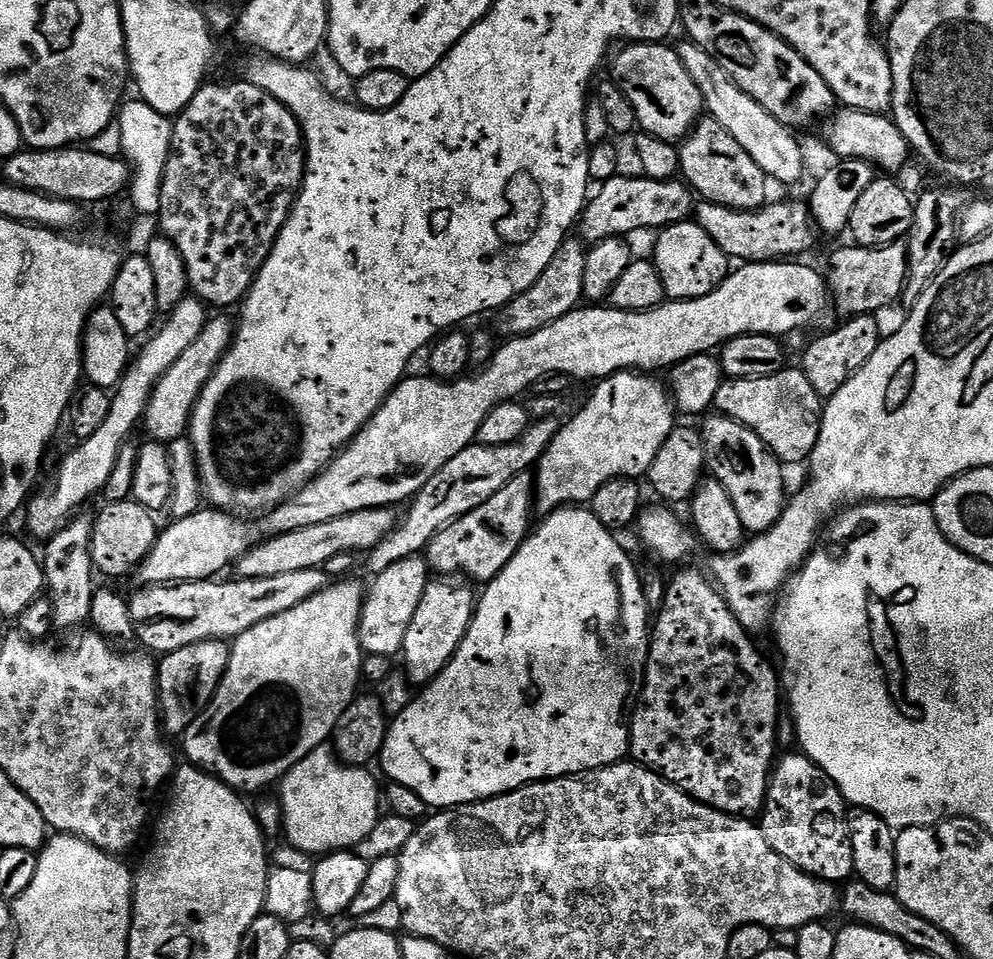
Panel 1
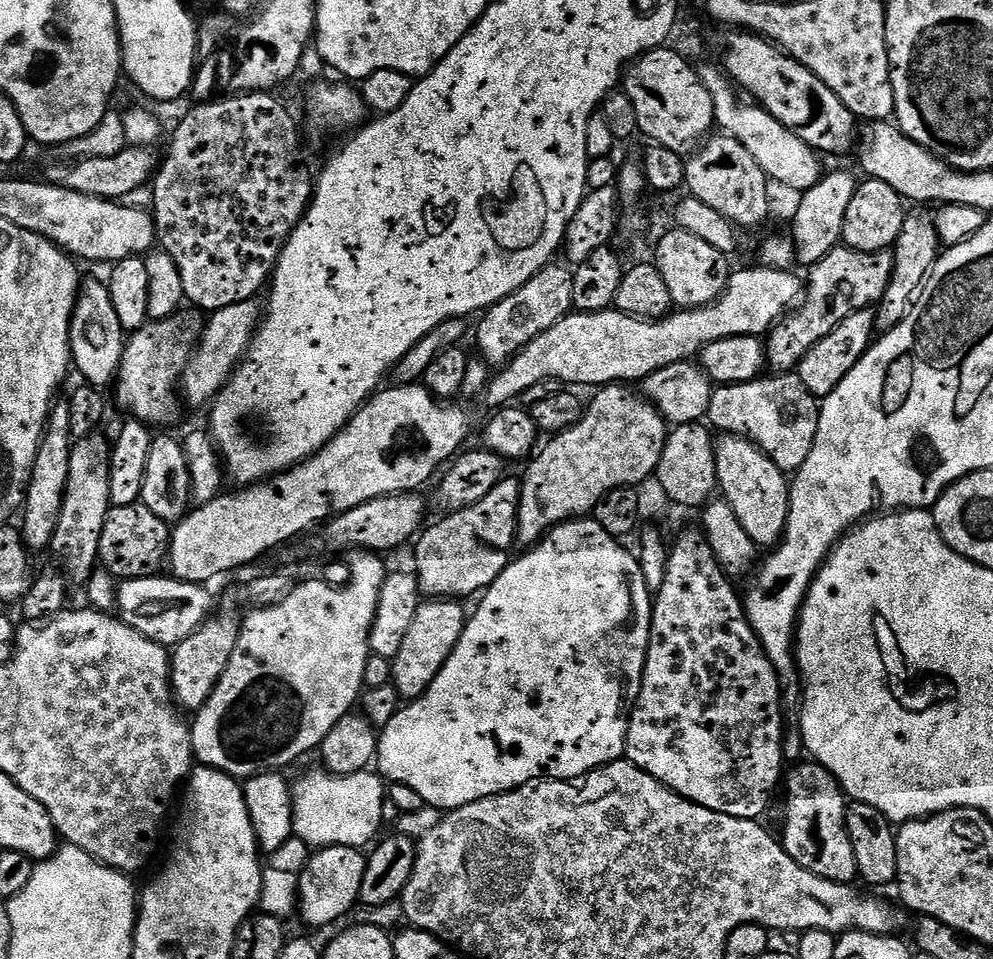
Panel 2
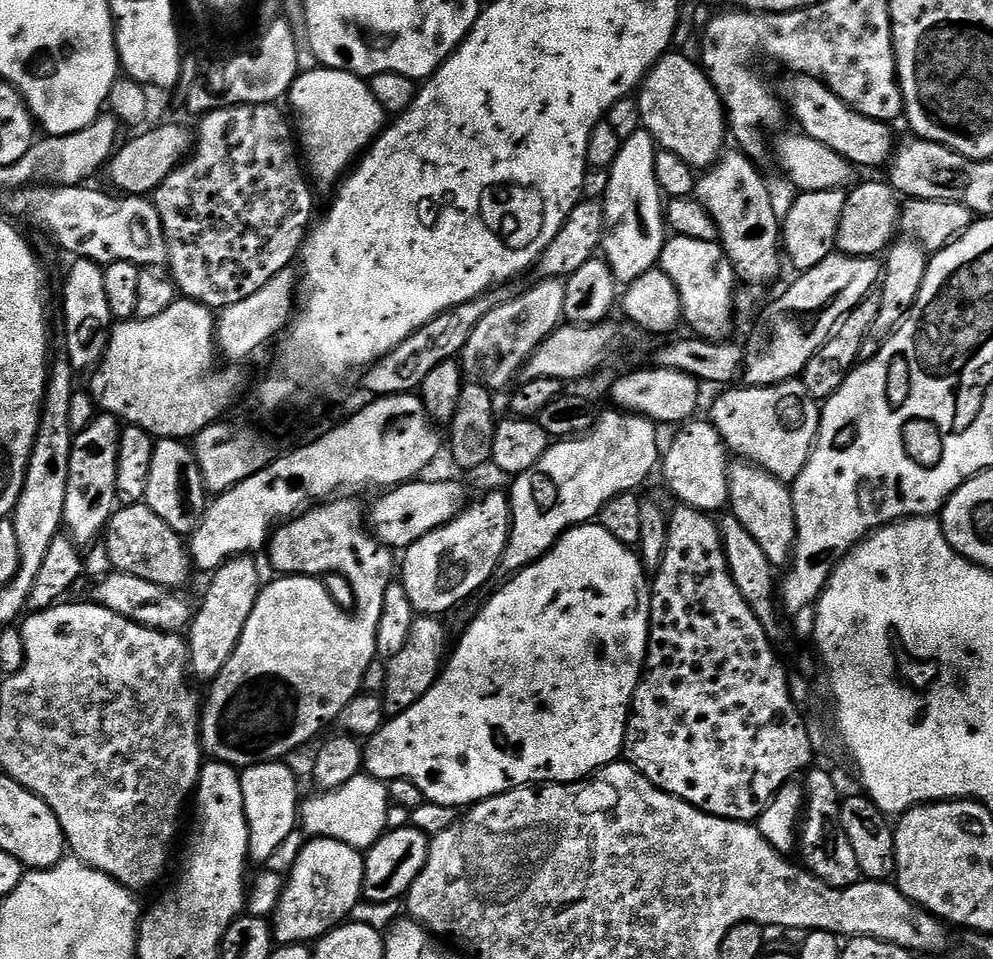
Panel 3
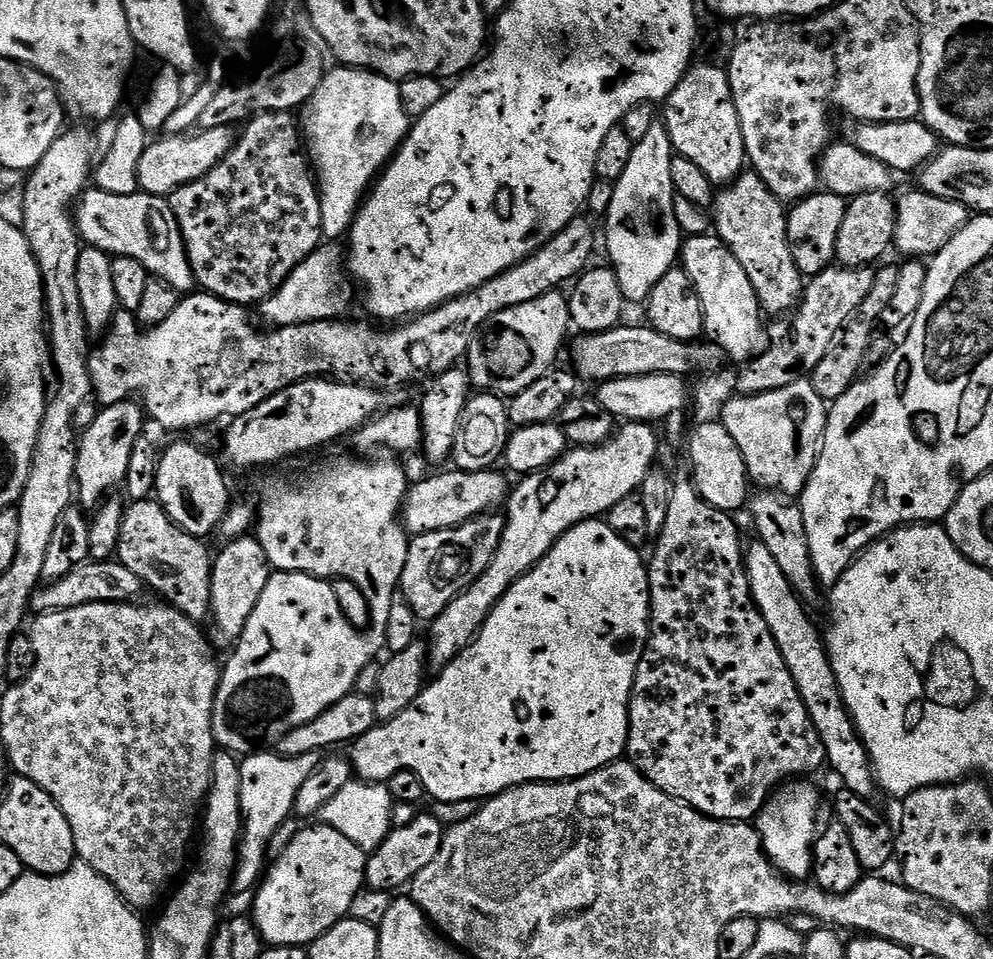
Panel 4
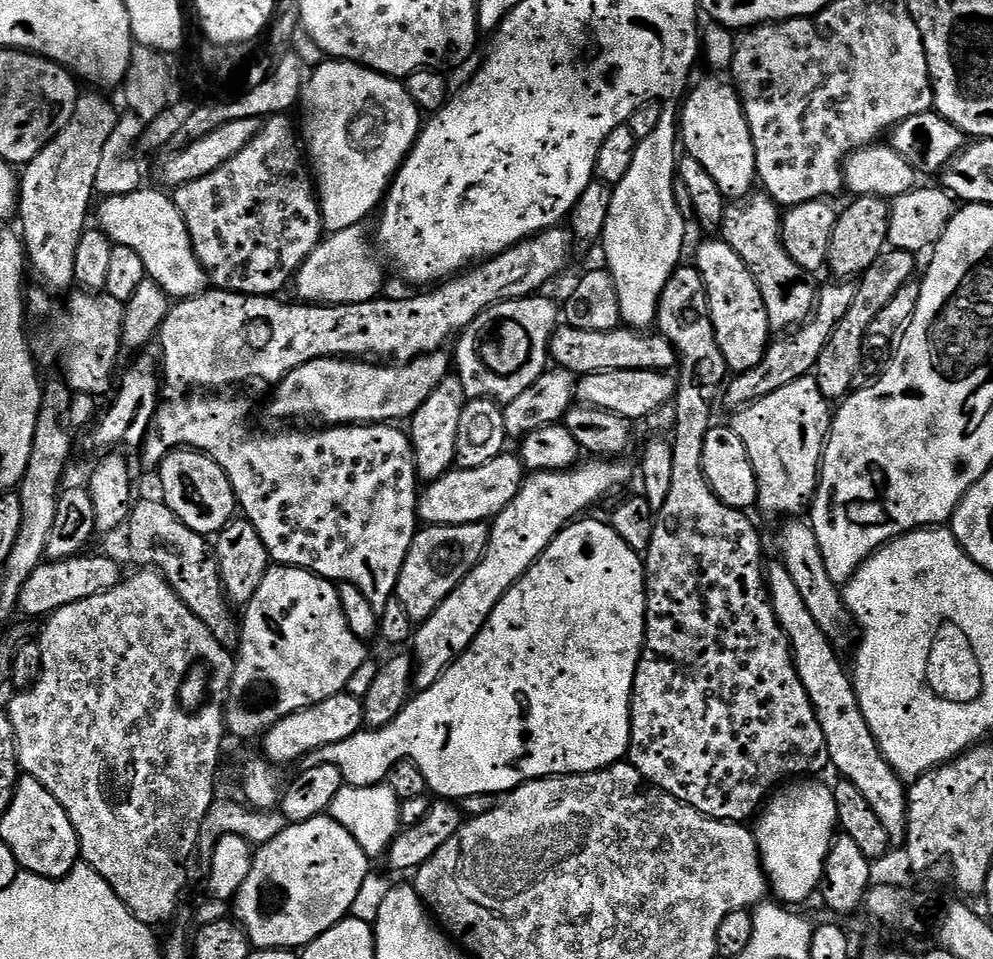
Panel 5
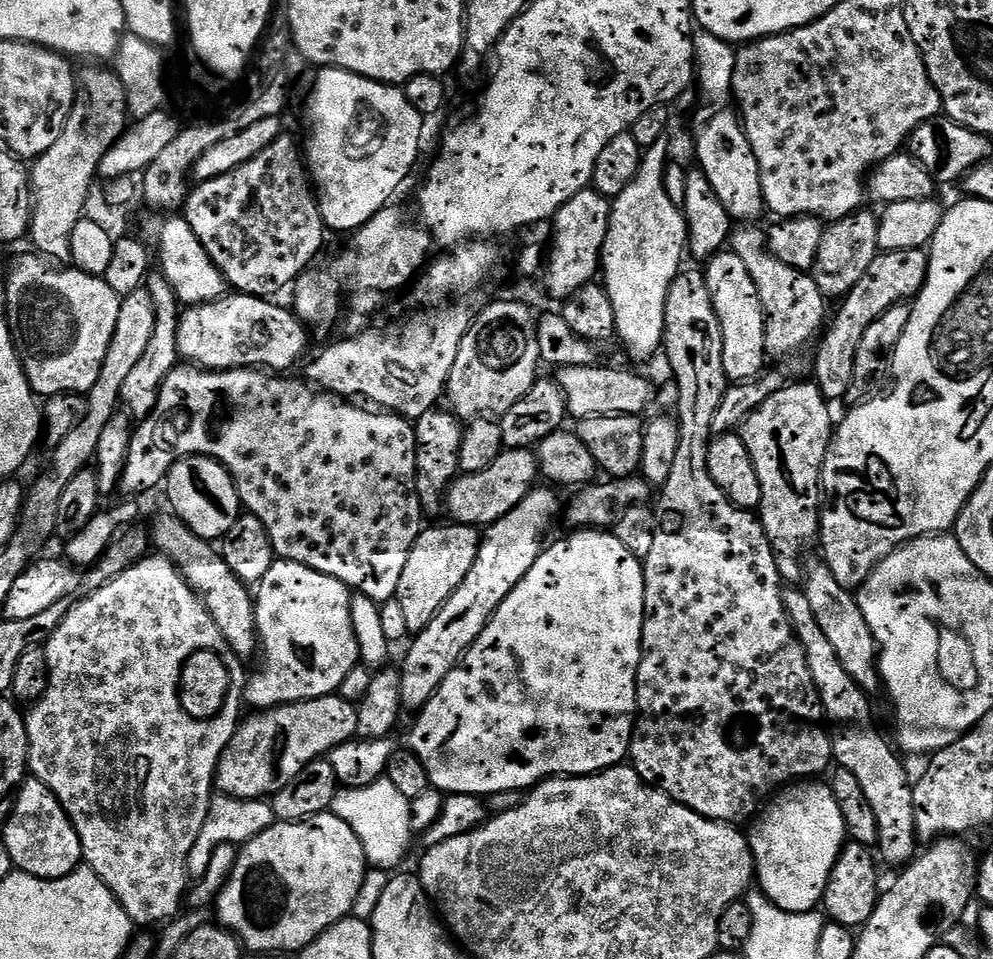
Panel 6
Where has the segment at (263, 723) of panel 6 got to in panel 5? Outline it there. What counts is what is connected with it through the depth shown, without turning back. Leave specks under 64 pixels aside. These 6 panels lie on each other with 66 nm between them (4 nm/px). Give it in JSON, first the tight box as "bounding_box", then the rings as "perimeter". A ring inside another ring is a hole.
{"bounding_box":[262,691,364,765],"perimeter":[[[342,691],[306,710],[282,718],[282,722],[275,724],[263,737],[264,751],[262,752],[273,765],[292,763],[295,765],[312,751],[327,749],[329,744],[342,742],[342,738],[350,738],[364,727],[363,699],[358,696],[349,696],[347,691]]]}

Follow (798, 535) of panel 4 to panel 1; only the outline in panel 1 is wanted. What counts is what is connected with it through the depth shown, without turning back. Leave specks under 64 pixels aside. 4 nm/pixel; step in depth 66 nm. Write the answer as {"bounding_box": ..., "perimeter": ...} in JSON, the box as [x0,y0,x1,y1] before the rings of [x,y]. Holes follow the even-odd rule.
{"bounding_box":[702,414,786,534],"perimeter":[[[712,414],[707,417],[702,435],[704,437],[704,463],[711,479],[716,480],[730,494],[730,502],[738,509],[738,518],[749,533],[763,534],[780,520],[786,507],[784,496],[784,472],[781,461],[742,422],[728,416]]]}

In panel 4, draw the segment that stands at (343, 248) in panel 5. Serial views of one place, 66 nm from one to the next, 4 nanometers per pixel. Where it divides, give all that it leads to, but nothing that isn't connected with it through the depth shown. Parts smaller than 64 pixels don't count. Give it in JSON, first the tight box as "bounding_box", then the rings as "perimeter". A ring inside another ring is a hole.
{"bounding_box":[258,242,353,328],"perimeter":[[[324,242],[288,275],[280,289],[259,305],[258,311],[269,320],[269,325],[278,328],[291,324],[311,324],[313,320],[335,320],[343,317],[343,312],[352,304],[351,287],[353,285],[346,275],[346,256],[341,245]]]}

